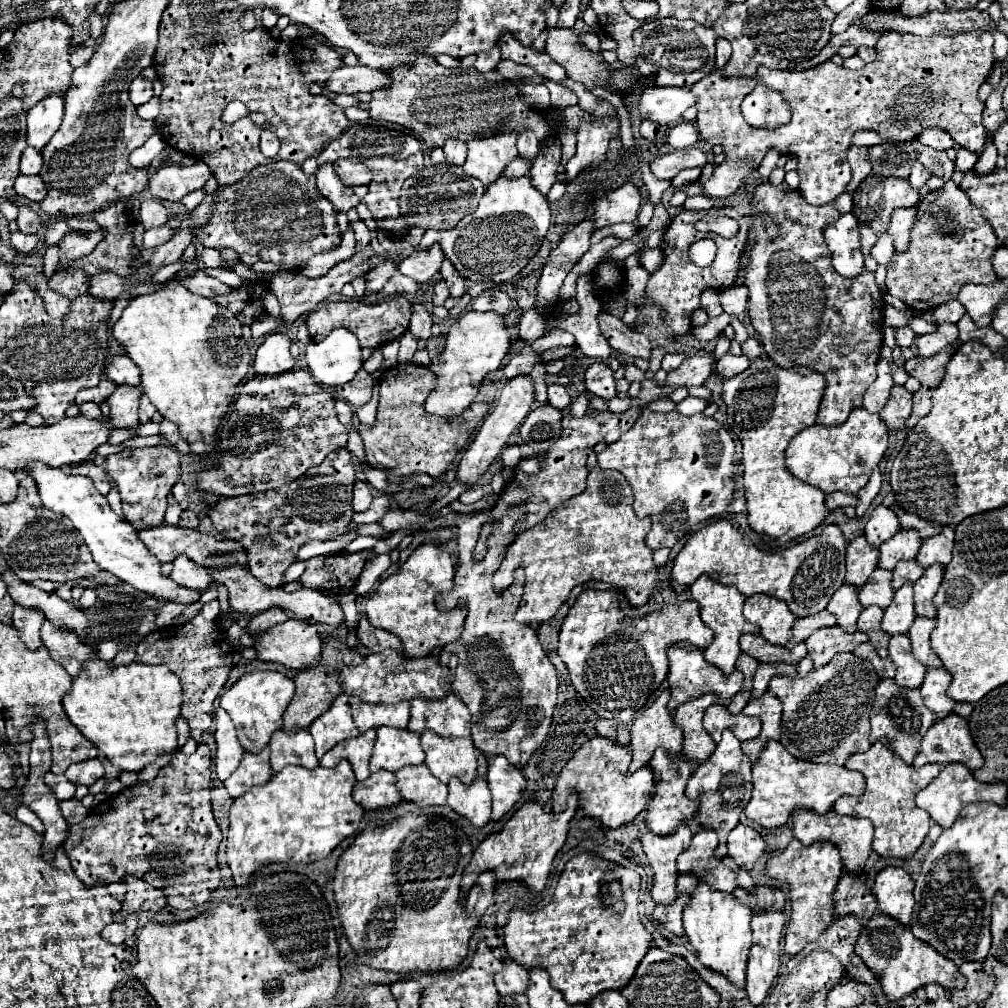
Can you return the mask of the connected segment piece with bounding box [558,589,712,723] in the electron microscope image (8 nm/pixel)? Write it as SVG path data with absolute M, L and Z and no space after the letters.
M614 589L582 591L564 617L558 655L570 671L574 689L598 717L614 717L618 723L628 723L666 679L668 647L678 641L690 641L706 649L712 641L712 629L700 619L696 601L680 601L644 617L628 617L620 607L620 595L622 591Z

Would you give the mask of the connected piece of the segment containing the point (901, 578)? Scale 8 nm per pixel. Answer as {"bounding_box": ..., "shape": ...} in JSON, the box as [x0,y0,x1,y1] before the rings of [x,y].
{"bounding_box":[892,561,924,589],"shape":[[[898,561],[894,567],[894,577],[892,577],[892,587],[898,589],[904,585],[904,581],[916,581],[924,573],[924,567],[918,565],[916,561]]]}

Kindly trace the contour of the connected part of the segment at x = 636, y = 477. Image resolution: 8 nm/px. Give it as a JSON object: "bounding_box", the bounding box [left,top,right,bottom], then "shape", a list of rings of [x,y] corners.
{"bounding_box":[598,409,734,547],"shape":[[[642,409],[638,421],[616,441],[598,453],[598,465],[602,469],[620,471],[634,491],[634,511],[638,517],[650,515],[652,529],[646,537],[648,547],[674,547],[684,535],[692,533],[698,523],[718,517],[726,511],[734,493],[734,439],[712,417],[704,413],[685,416],[673,410],[659,413]]]}

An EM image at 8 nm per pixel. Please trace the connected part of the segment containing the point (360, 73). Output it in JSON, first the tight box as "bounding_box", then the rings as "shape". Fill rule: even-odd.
{"bounding_box":[326,63,390,93],"shape":[[[362,63],[358,65],[342,65],[334,69],[330,79],[326,81],[326,89],[332,93],[358,93],[358,91],[374,91],[386,87],[390,79],[382,69],[370,69]]]}

